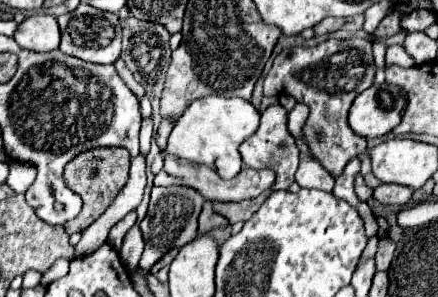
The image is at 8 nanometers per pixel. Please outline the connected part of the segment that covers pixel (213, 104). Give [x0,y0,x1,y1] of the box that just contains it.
[158,95,260,179]

